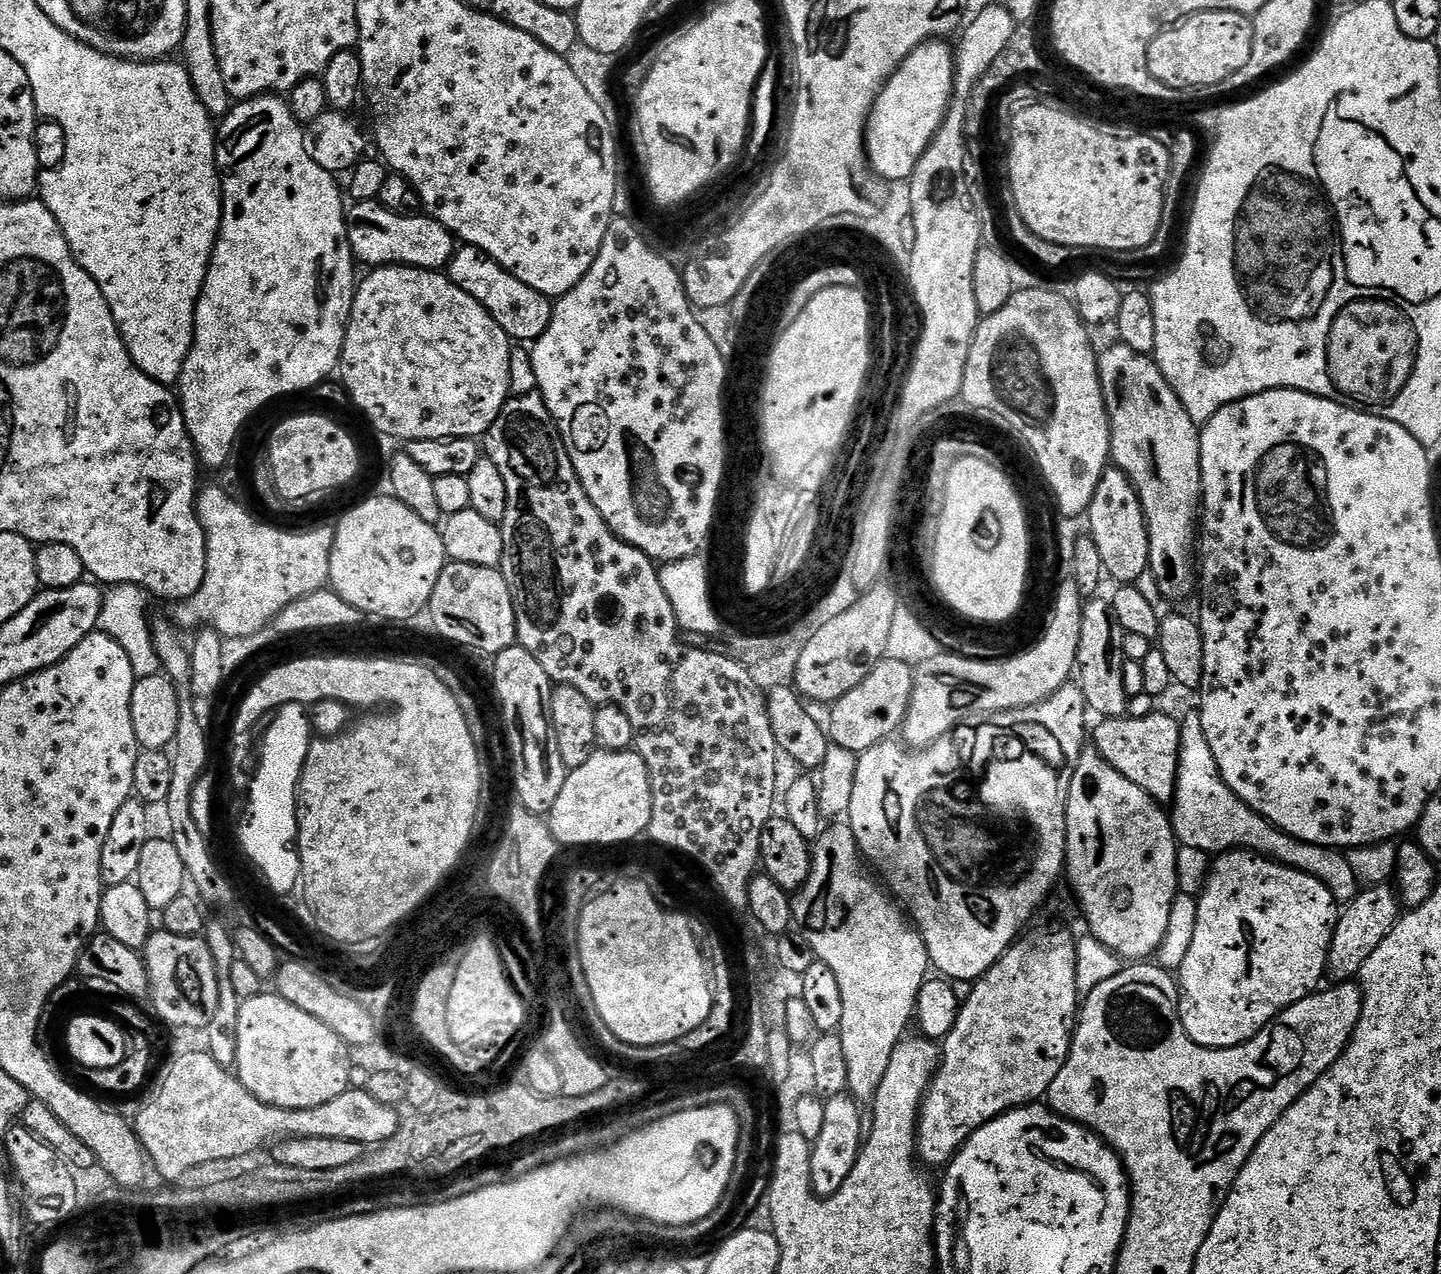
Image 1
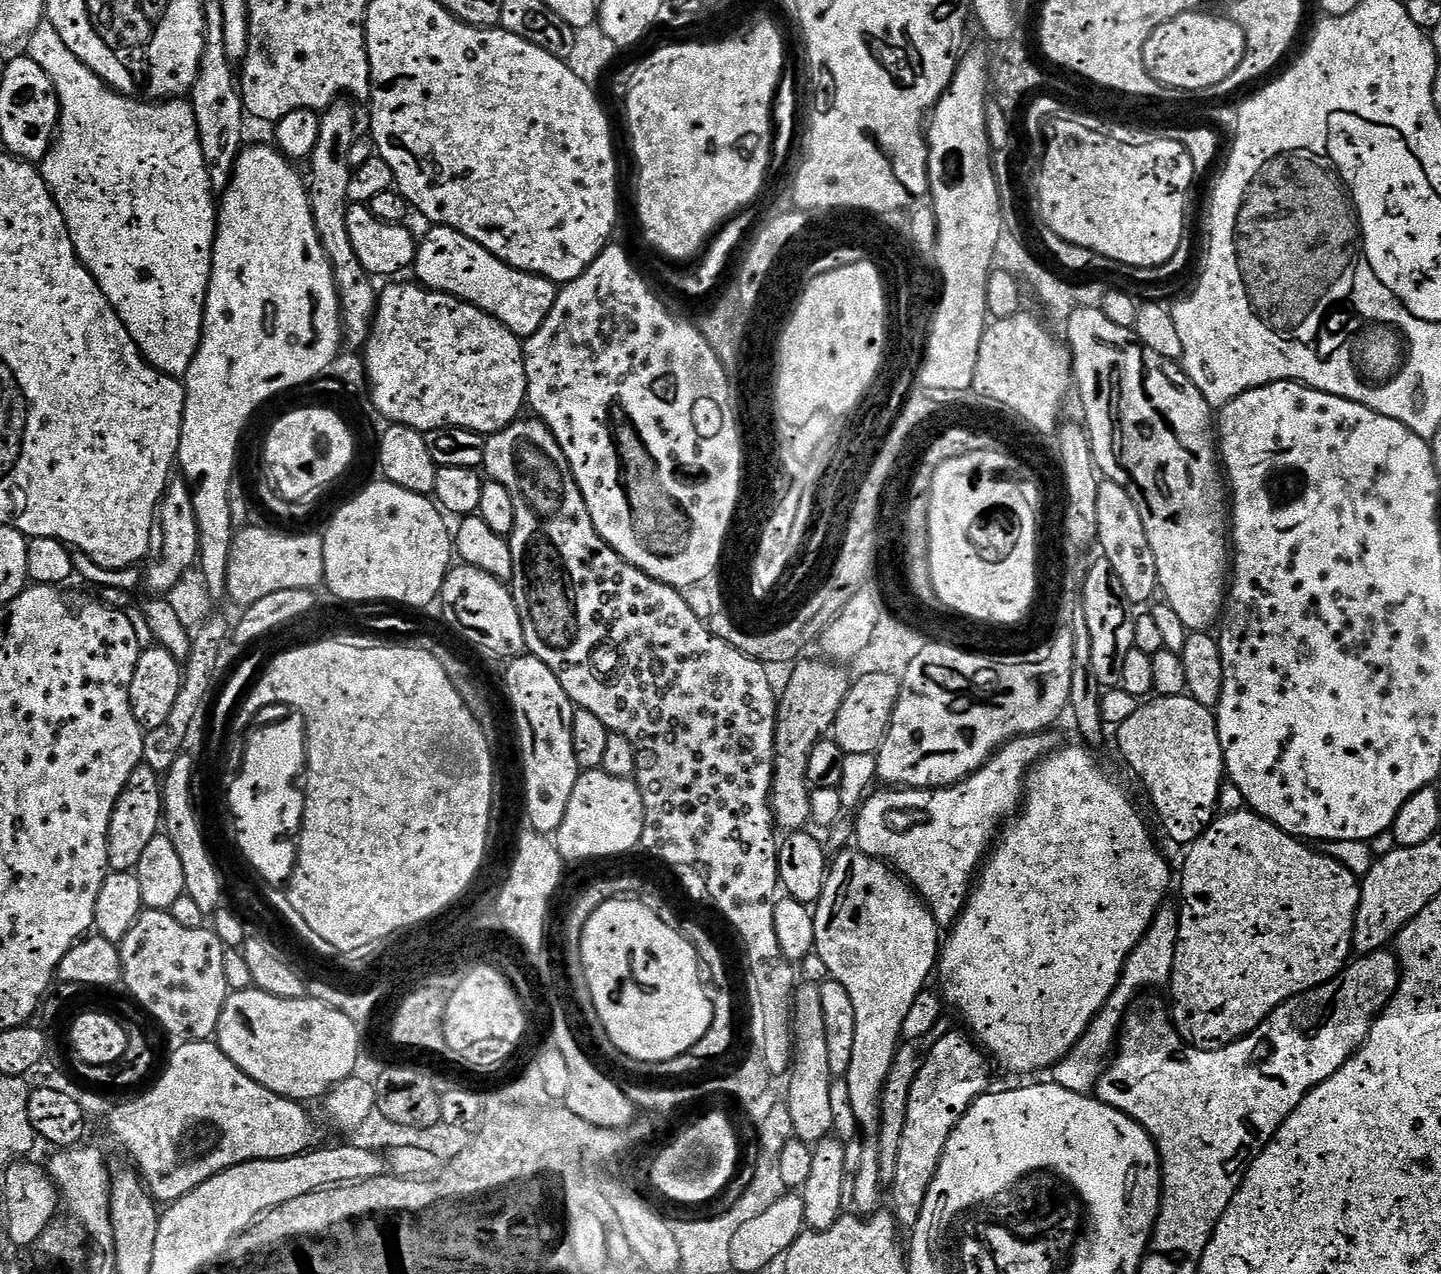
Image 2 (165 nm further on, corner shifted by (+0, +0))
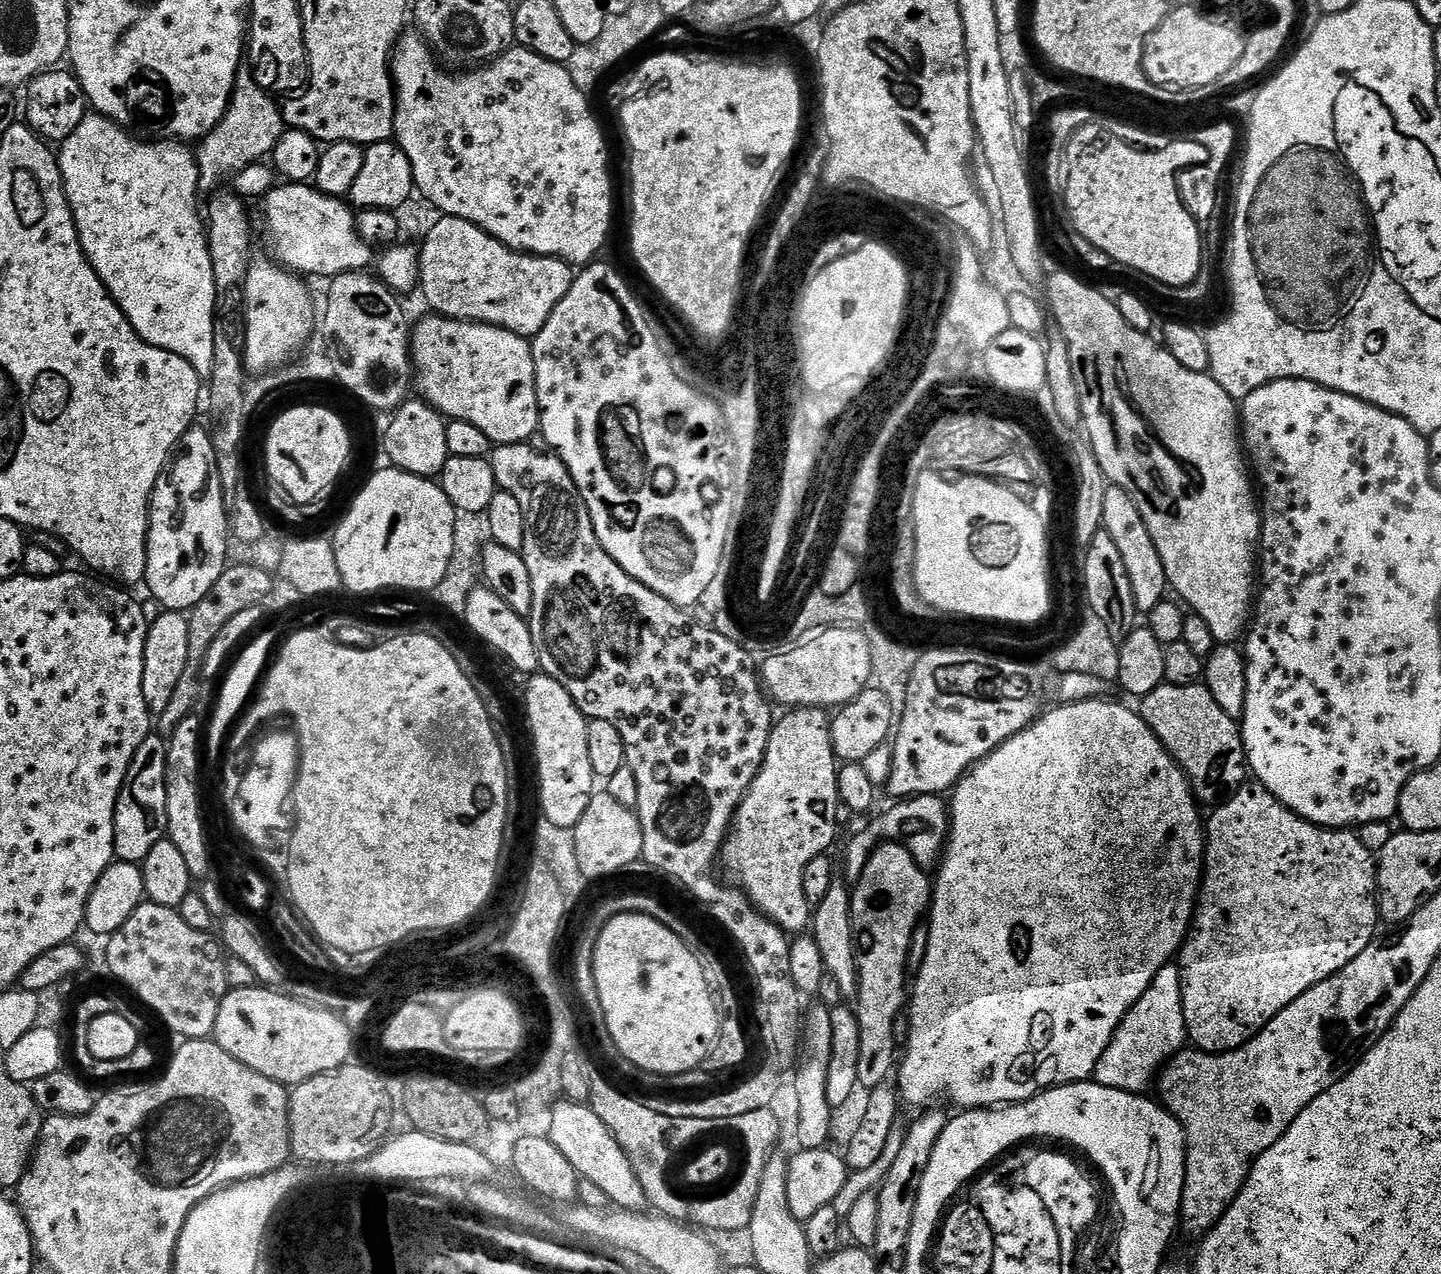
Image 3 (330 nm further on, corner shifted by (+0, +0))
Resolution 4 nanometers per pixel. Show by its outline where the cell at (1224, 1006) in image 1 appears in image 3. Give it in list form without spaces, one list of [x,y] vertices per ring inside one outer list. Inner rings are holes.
[[[1245,782],[1240,789],[1233,792],[1227,800],[1215,809],[1212,817],[1206,820],[1206,843],[1204,846],[1204,883],[1200,885],[1200,898],[1196,901],[1196,914],[1192,918],[1192,926],[1188,929],[1188,937],[1178,953],[1178,967],[1182,978],[1182,1006],[1188,1027],[1189,1041],[1199,1051],[1219,1054],[1233,1052],[1242,1047],[1246,1041],[1257,1036],[1269,1022],[1276,1017],[1294,998],[1306,994],[1318,982],[1330,978],[1340,972],[1366,946],[1377,939],[1376,924],[1381,923],[1380,908],[1376,904],[1377,857],[1366,846],[1362,846],[1359,835],[1355,831],[1342,828],[1320,828],[1316,824],[1303,820],[1294,814],[1270,790],[1266,790],[1255,782]]]

